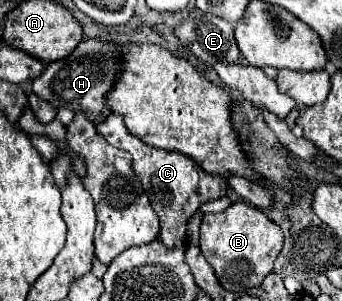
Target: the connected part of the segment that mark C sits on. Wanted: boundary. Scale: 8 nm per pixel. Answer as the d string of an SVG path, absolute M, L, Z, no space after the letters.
M110 115L104 123L98 125L98 133L104 135L104 139L110 145L124 149L132 155L132 167L144 185L144 191L150 199L152 209L156 211L156 215L160 219L160 235L158 237L166 247L184 247L186 245L186 223L188 223L188 219L204 203L226 197L228 185L226 185L224 177L206 173L200 165L196 165L196 161L192 161L190 157L186 157L182 153L160 151L160 149L146 145L136 135L128 133L122 117Z

